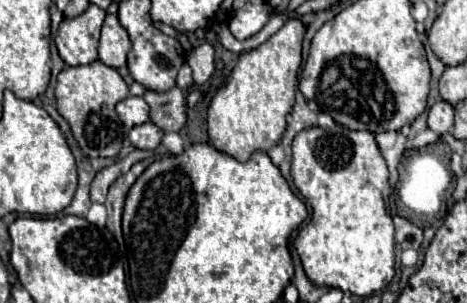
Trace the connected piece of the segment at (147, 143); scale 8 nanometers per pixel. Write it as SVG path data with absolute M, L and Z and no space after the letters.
M145 122L141 126L135 126L129 132L129 140L139 150L155 150L161 144L163 130L159 130L153 122Z

